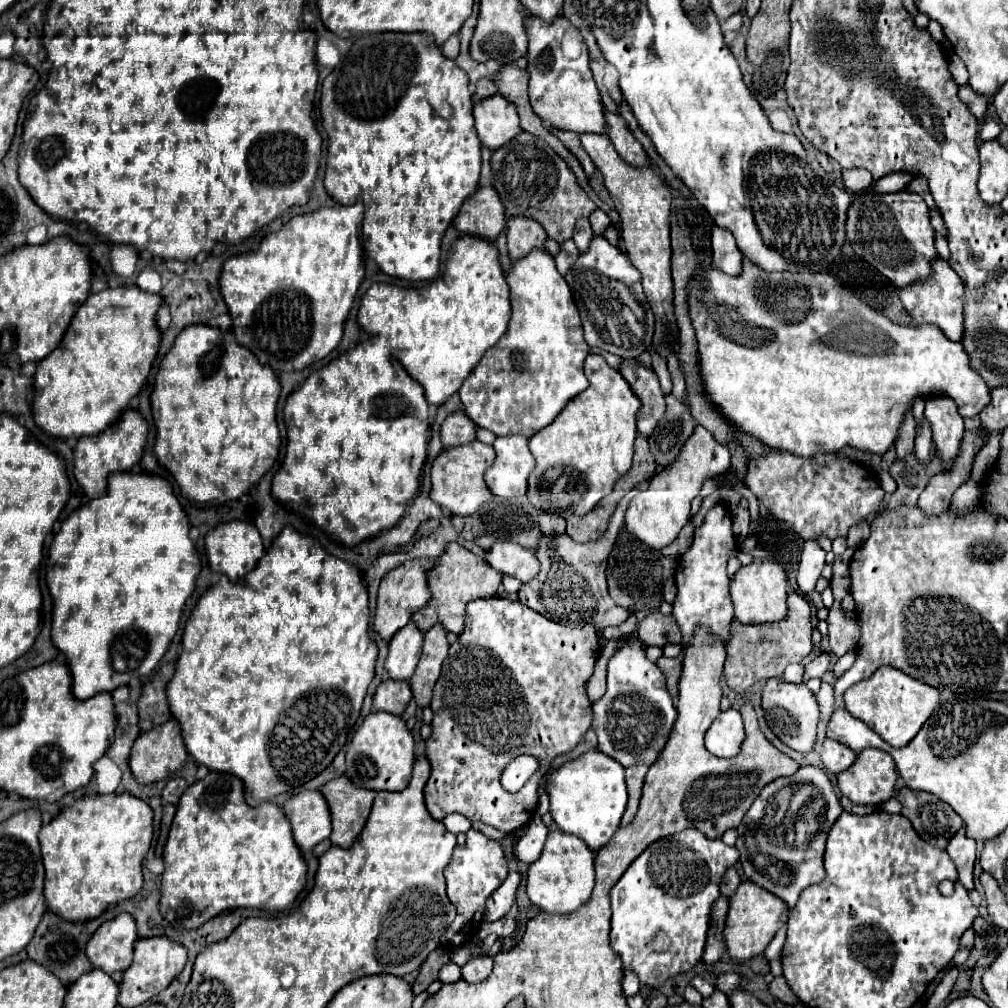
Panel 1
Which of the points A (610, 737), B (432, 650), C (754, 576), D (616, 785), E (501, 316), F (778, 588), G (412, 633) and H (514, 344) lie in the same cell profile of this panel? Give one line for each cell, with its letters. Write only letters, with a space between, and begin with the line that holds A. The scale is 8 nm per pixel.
A
B
C F
D
E
G
H

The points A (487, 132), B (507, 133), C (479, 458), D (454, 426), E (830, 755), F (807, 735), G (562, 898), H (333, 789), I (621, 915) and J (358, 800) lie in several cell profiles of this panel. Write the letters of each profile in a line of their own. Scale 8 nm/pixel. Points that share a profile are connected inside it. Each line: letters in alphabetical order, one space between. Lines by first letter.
A B
C
D
E
F
G
H J
I

